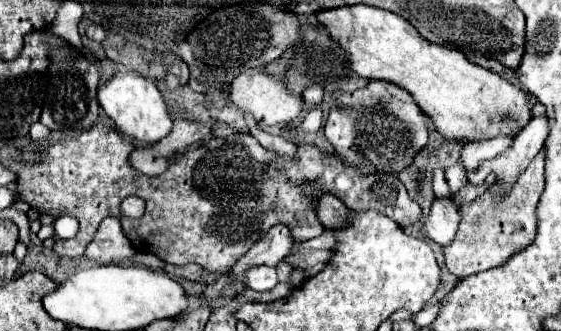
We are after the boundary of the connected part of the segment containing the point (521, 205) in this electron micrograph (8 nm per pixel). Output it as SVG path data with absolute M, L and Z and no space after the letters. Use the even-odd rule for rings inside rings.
M545 147L539 151L535 159L531 159L527 169L519 175L519 179L501 199L495 199L495 185L491 185L475 201L461 205L459 231L449 245L441 247L449 273L453 273L459 279L465 279L469 275L505 263L513 253L531 245L537 235L535 211L543 187L545 187Z

